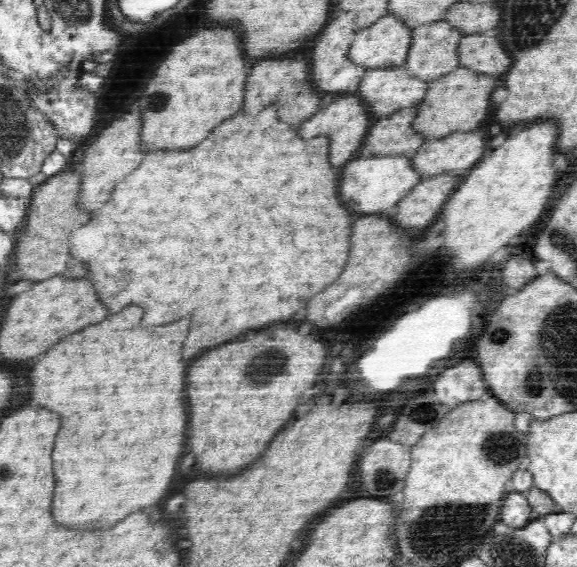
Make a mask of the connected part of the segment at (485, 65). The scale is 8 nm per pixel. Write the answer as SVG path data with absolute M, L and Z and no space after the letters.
M489 29L484 33L463 35L459 46L459 66L497 77L505 74L512 65L511 54L503 50L499 36L489 36L493 33L494 29Z

